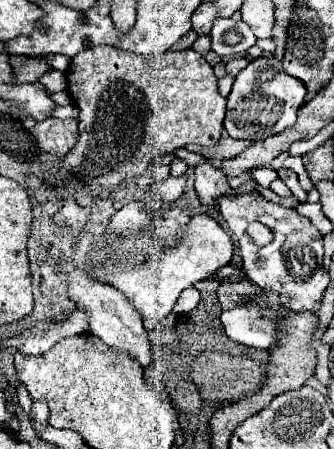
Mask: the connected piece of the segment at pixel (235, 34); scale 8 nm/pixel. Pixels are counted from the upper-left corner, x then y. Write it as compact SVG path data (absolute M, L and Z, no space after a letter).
M230 17L216 19L212 33L210 33L210 39L212 39L210 49L214 53L218 53L222 59L236 57L256 43L256 37L246 23L232 21Z

